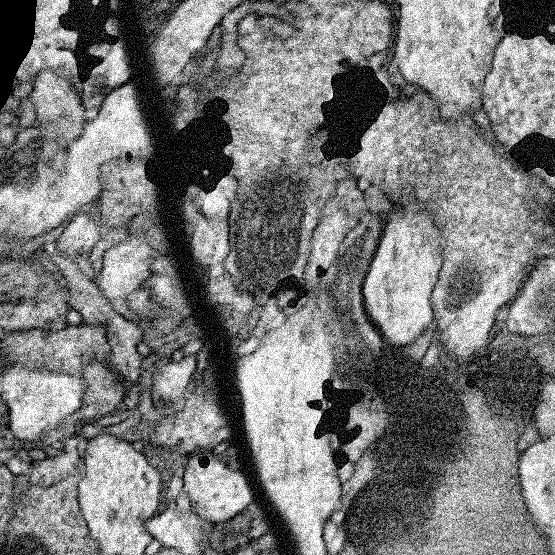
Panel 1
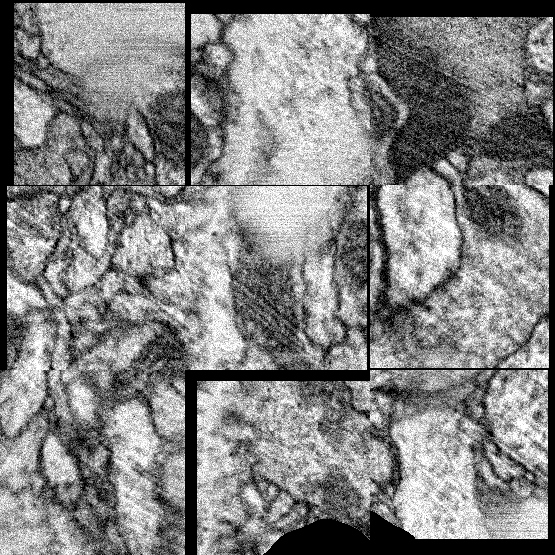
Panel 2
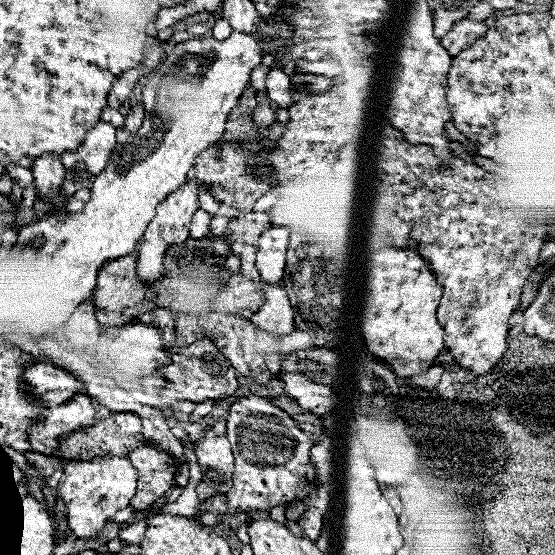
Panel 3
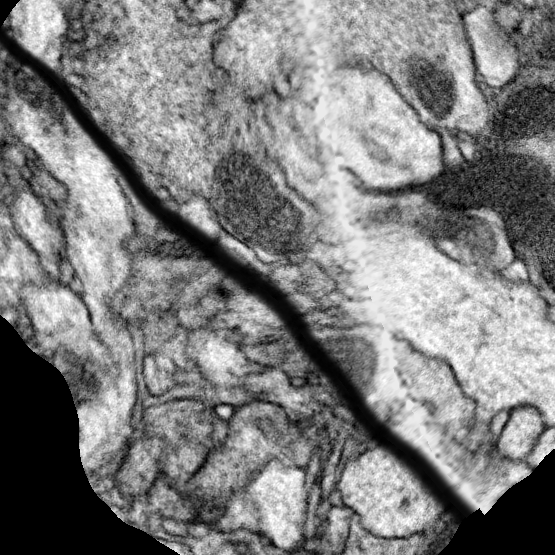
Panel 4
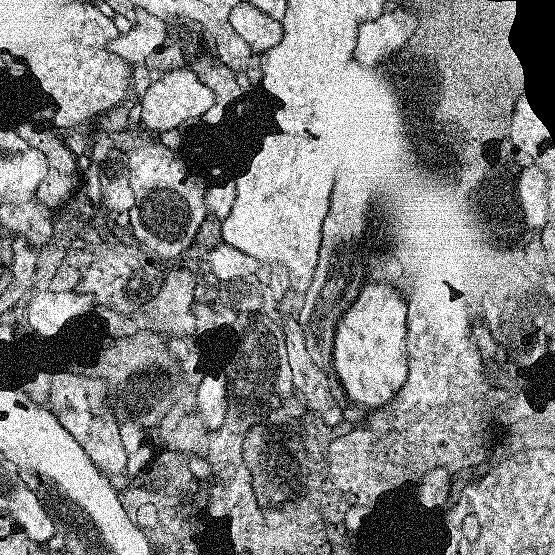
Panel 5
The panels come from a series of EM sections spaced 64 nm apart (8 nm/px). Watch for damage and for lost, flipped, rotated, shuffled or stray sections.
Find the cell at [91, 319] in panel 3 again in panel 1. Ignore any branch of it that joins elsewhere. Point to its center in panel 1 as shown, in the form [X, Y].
[81, 235]

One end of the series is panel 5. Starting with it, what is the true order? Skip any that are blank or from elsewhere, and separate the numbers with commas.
5, 3, 1, 4, 2

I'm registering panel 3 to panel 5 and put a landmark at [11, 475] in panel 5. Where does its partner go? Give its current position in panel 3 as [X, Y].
[85, 187]

